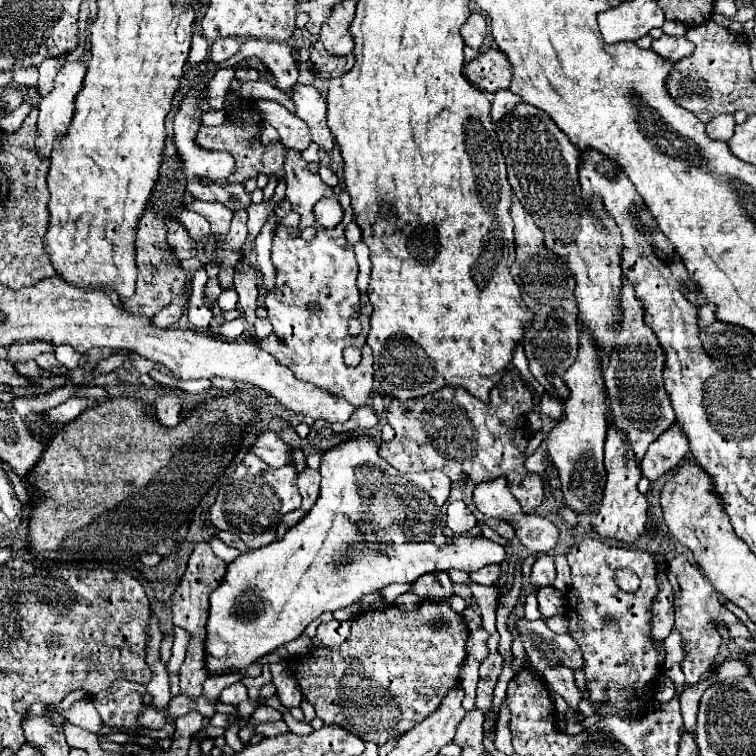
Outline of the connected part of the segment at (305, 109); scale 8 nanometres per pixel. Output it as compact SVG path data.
M303 84L295 86L291 98L297 106L297 116L307 122L311 136L313 136L313 142L319 148L323 148L325 152L333 152L335 142L333 142L331 130L325 122L325 116L327 116L325 98L313 86L303 86Z

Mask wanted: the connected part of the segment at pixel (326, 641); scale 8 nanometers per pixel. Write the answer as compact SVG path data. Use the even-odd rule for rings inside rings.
M331 620L327 624L319 624L317 634L313 636L313 646L321 648L321 646L339 646L345 642L345 638L349 636L349 622L339 622L339 620Z

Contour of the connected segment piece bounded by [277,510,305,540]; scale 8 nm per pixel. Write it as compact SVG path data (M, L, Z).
M295 510L295 512L289 512L289 514L285 514L283 516L283 520L281 520L281 524L279 524L279 530L277 530L277 538L281 540L283 538L283 534L291 528L291 526L295 526L301 518L303 518L305 514L303 514L303 510Z

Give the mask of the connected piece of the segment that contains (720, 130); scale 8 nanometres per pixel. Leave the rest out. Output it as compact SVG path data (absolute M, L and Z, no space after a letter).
M719 114L717 118L713 118L707 124L707 132L713 140L723 140L727 142L733 136L733 128L735 128L735 120L733 114Z

